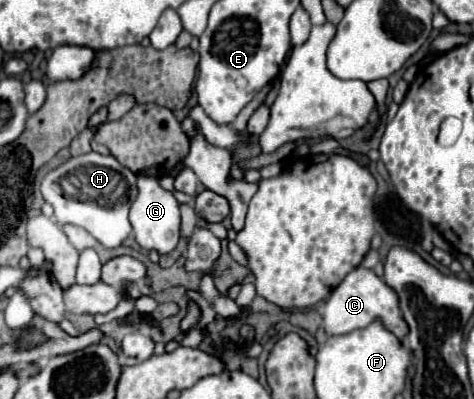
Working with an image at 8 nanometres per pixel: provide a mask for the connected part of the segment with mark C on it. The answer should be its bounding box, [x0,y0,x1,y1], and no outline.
[323,266,407,342]

